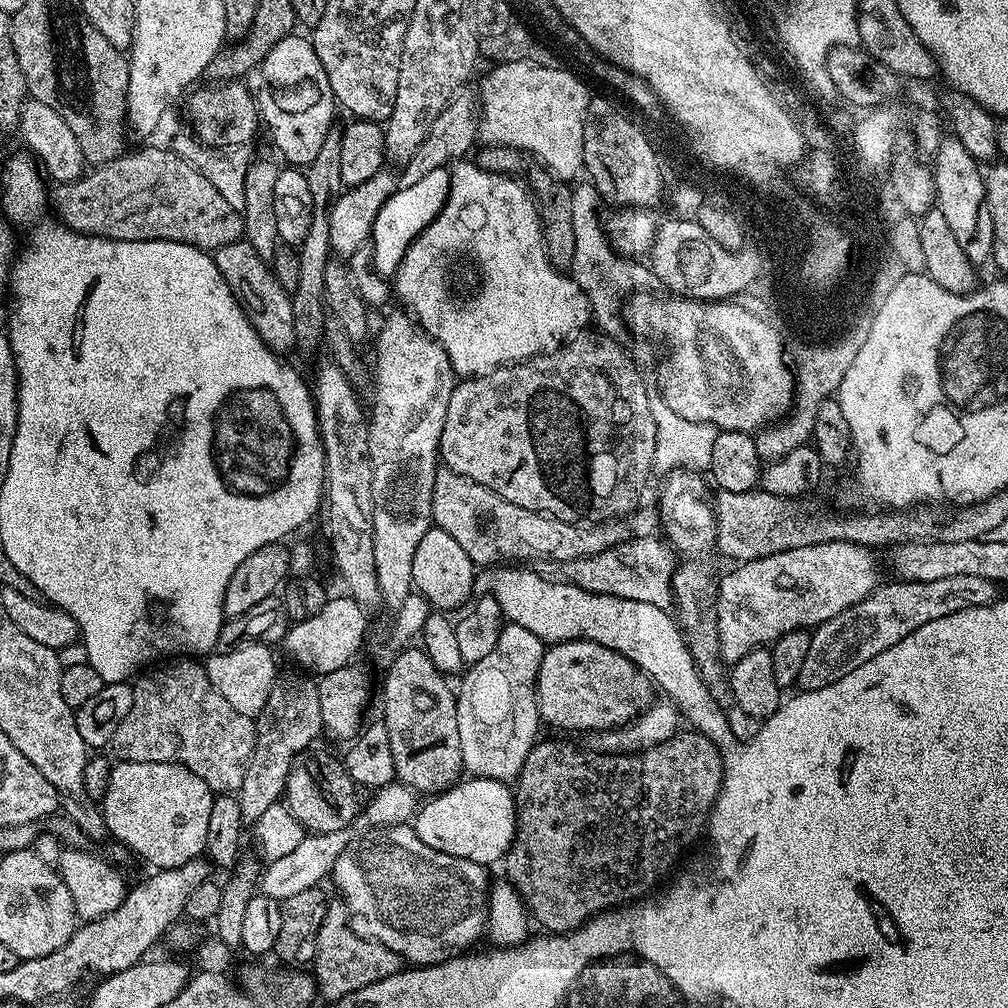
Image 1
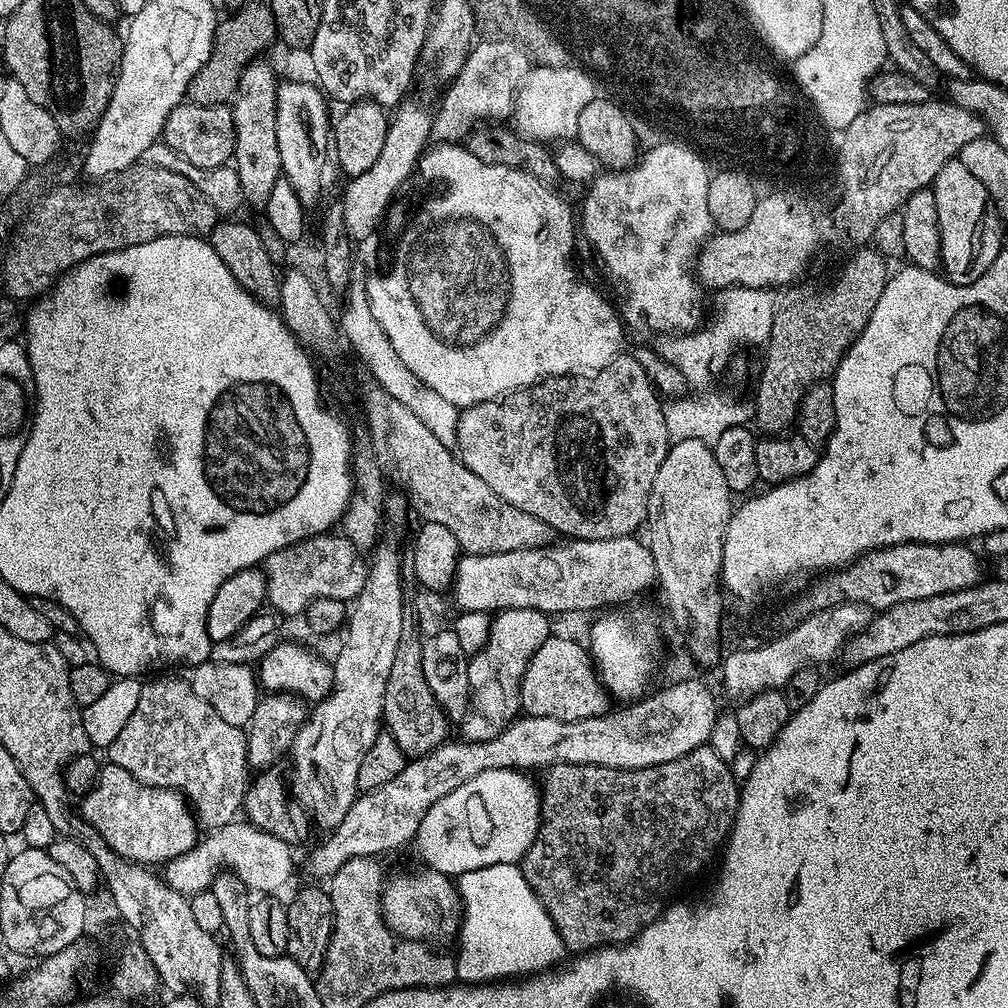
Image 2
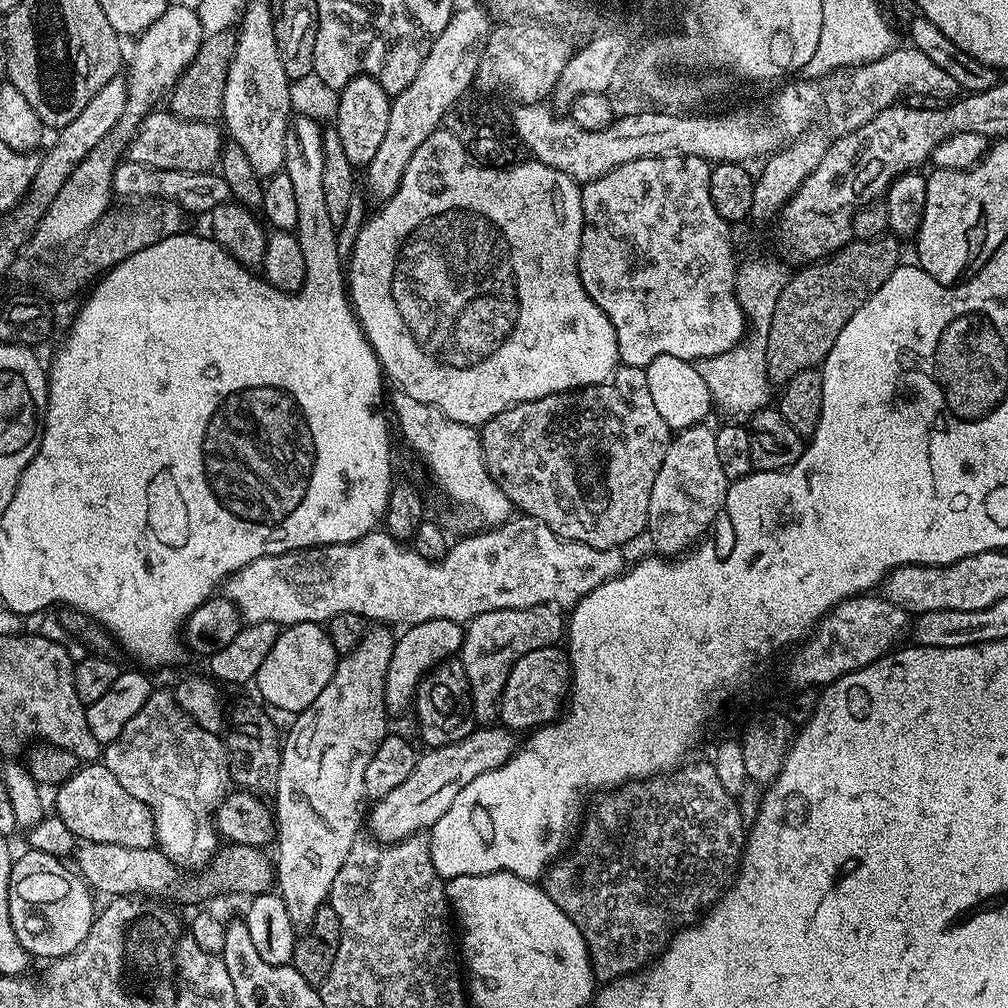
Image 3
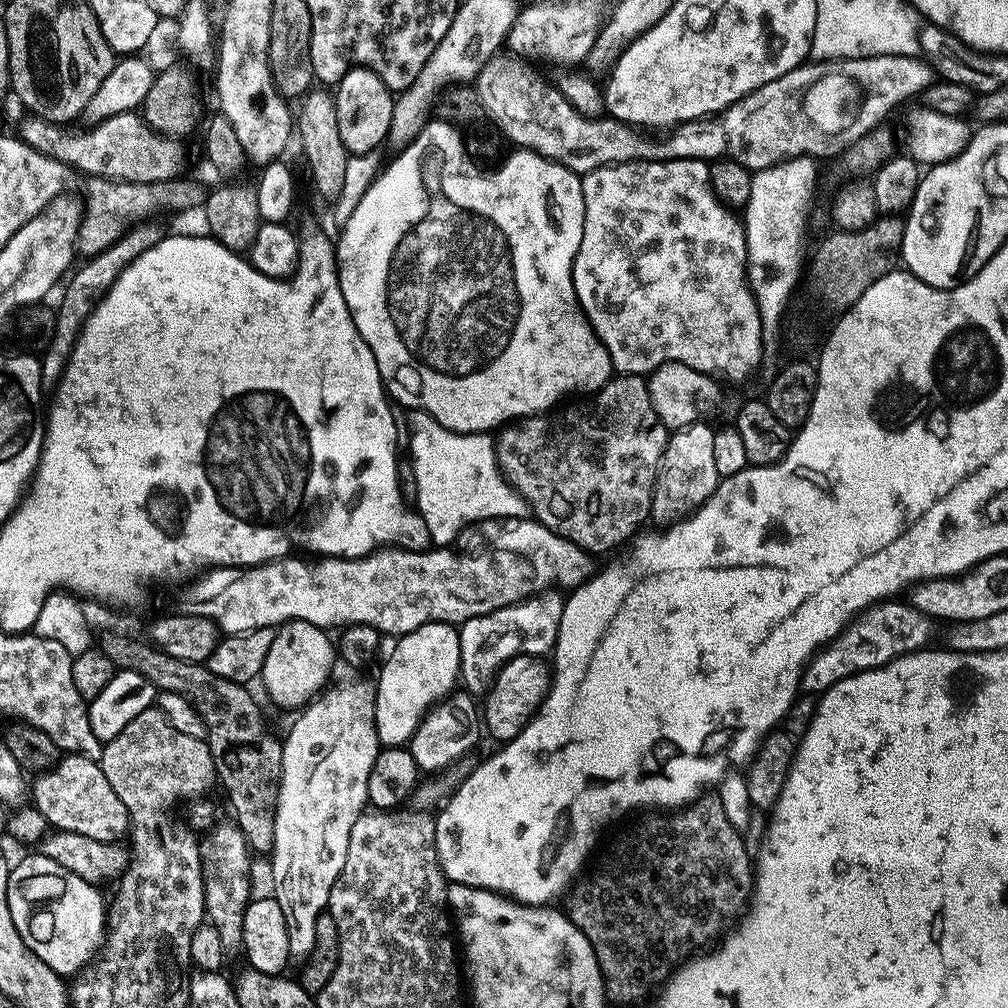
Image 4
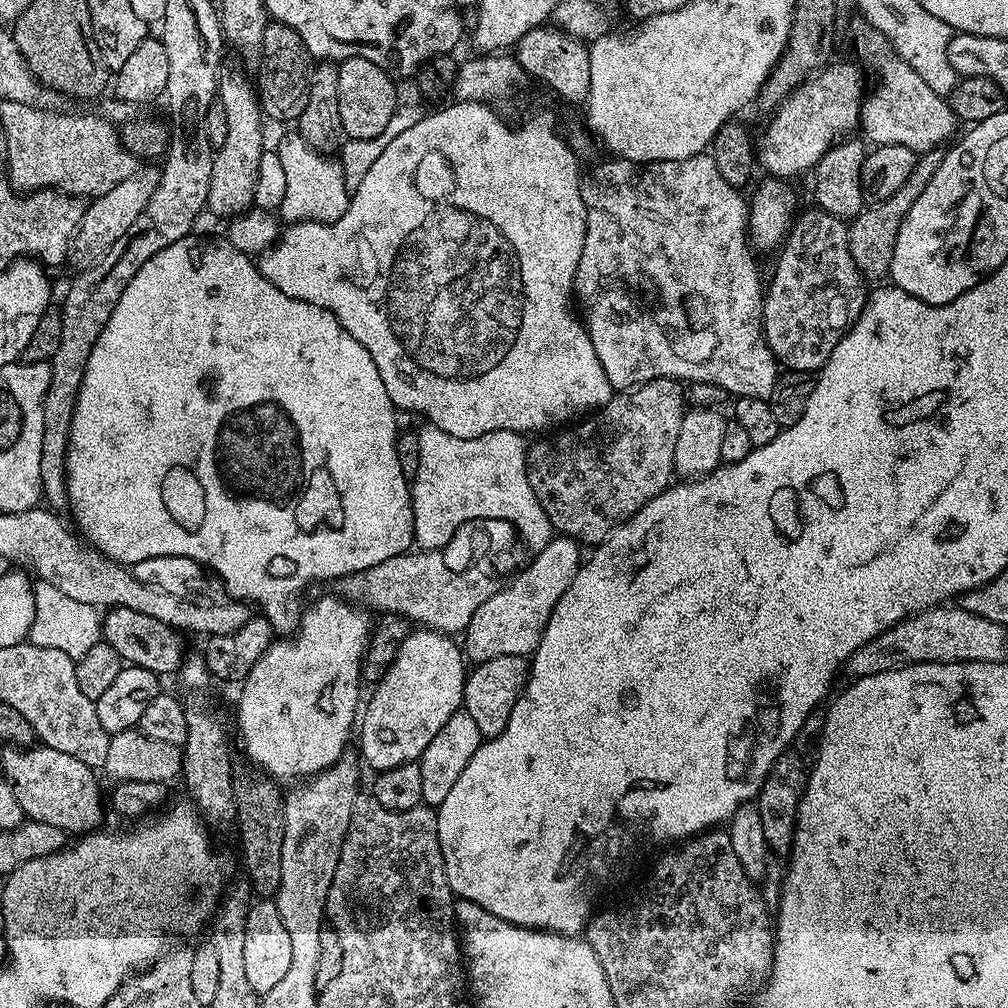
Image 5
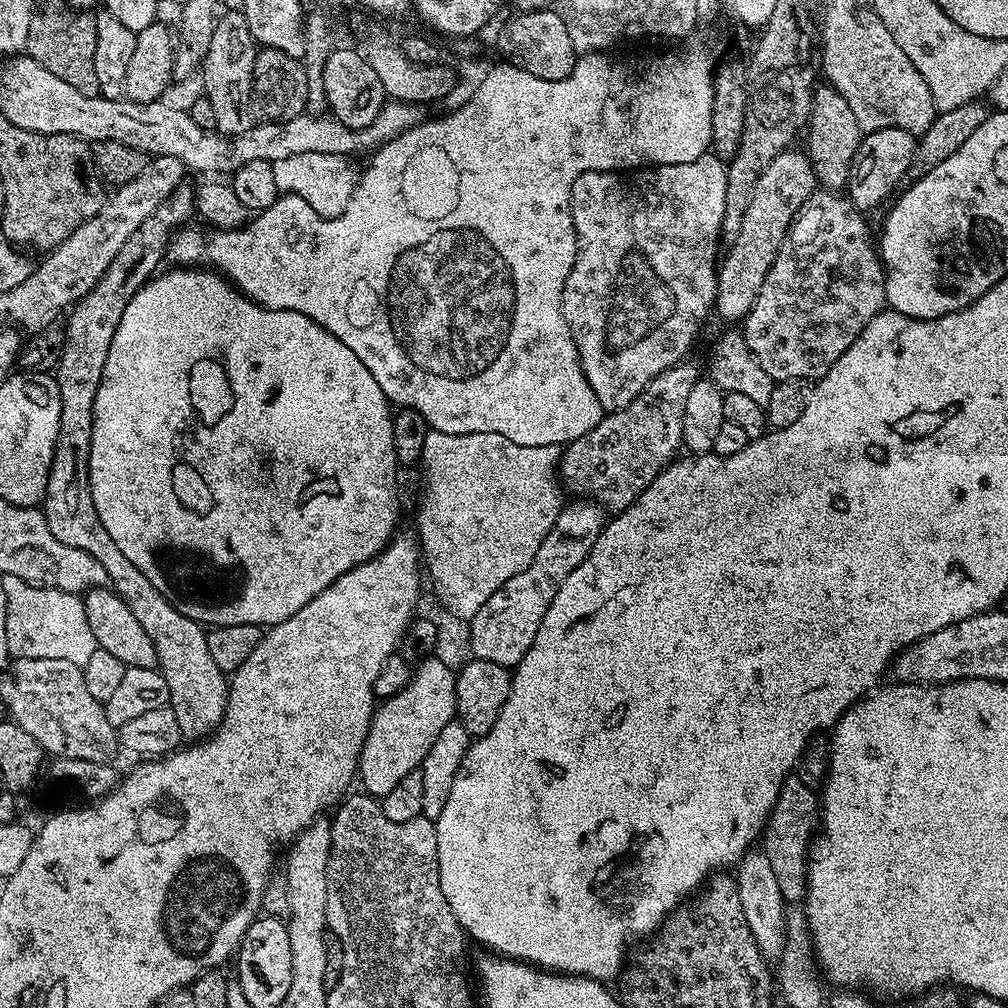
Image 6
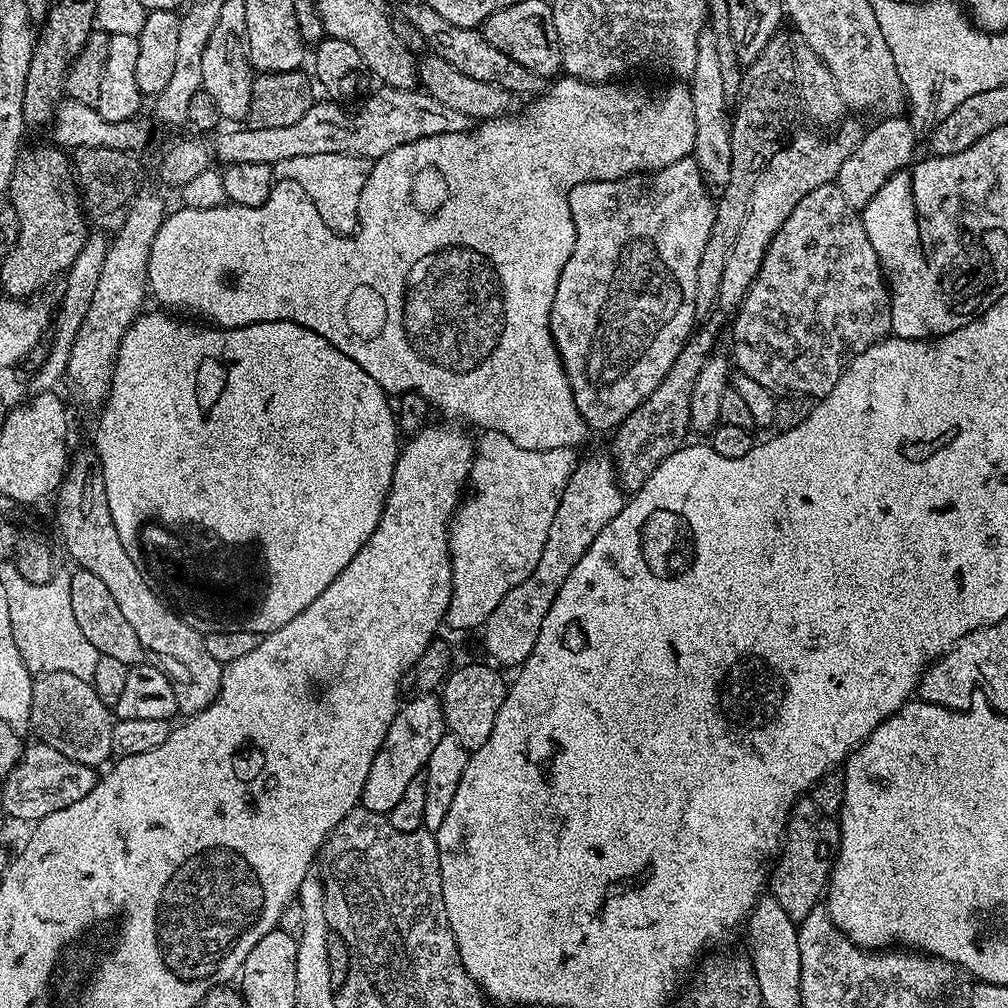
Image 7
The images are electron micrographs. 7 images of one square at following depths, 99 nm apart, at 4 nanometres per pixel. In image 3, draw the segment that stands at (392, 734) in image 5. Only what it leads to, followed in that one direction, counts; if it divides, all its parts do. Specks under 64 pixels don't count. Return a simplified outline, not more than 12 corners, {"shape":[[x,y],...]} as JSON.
{"shape":[[453,620],[413,624],[396,636],[384,705],[413,703],[420,681],[464,644]]}

